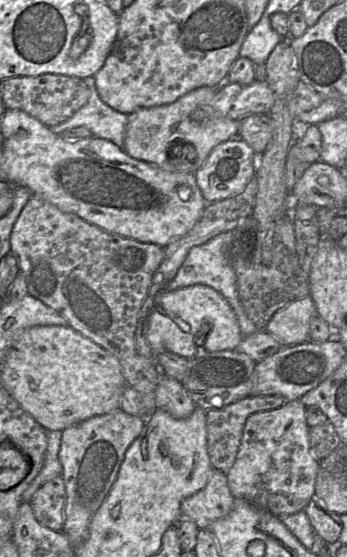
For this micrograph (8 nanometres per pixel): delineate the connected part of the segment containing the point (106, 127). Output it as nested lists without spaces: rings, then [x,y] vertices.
[[[94,76],[84,78],[84,82],[89,89],[87,103],[68,120],[51,127],[51,131],[61,135],[69,129],[85,127],[94,137],[120,145],[124,141],[128,115],[113,110],[100,99]]]

